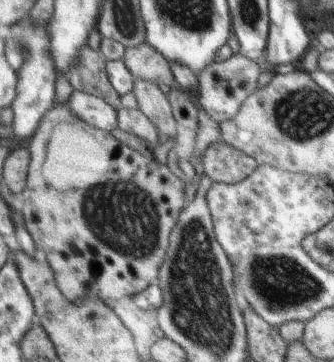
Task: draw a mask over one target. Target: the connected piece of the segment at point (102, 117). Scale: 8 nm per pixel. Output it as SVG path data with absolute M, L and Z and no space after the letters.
M74 90L68 105L74 114L96 128L106 132L119 128L119 111L102 97Z

